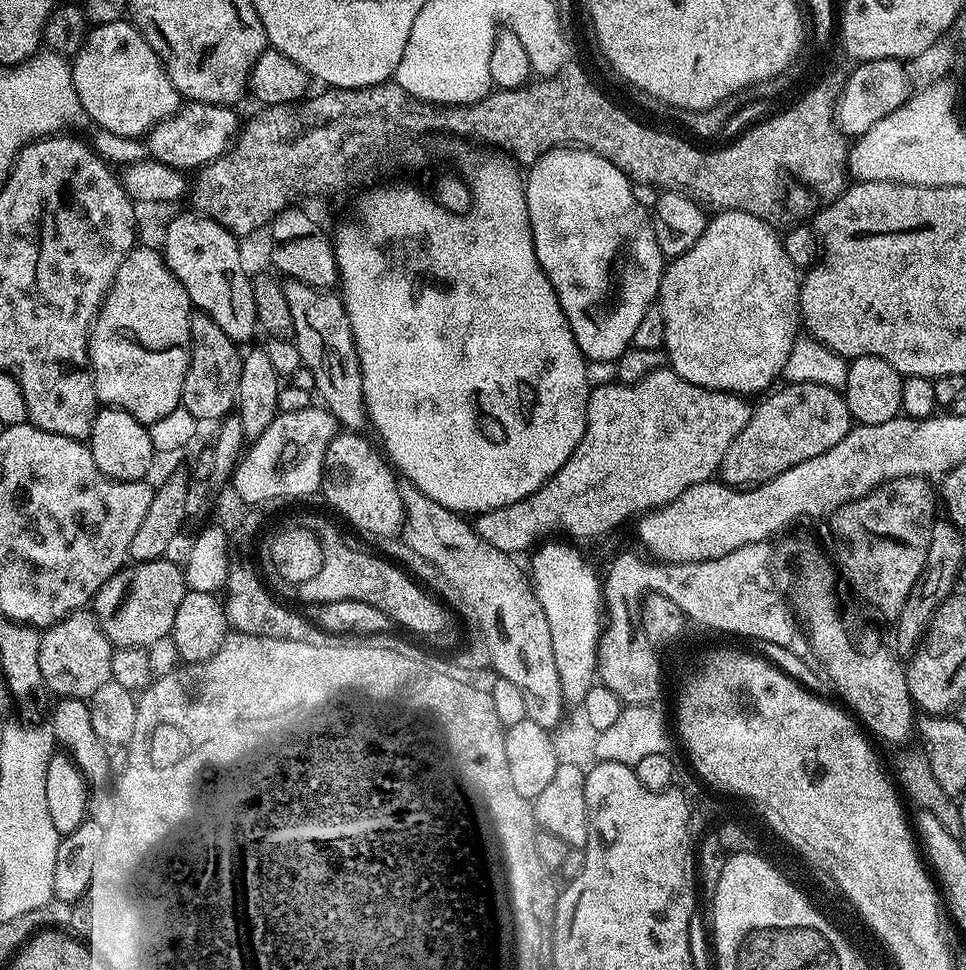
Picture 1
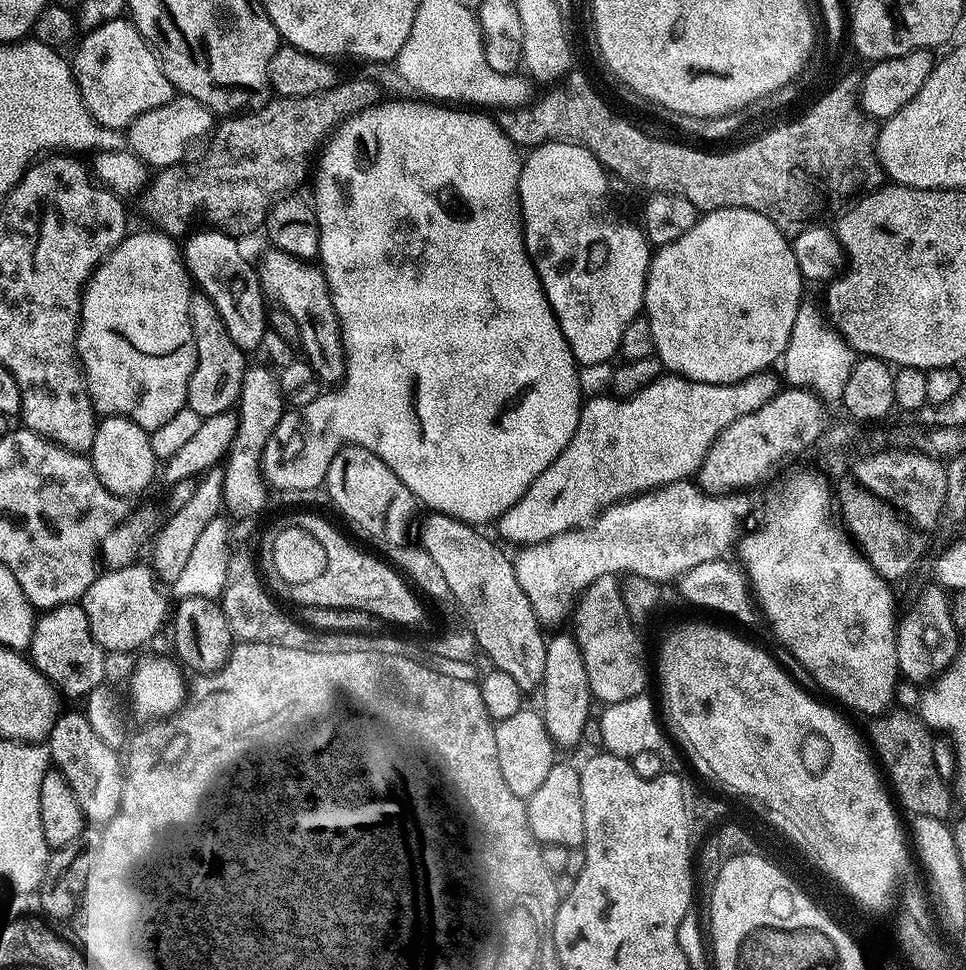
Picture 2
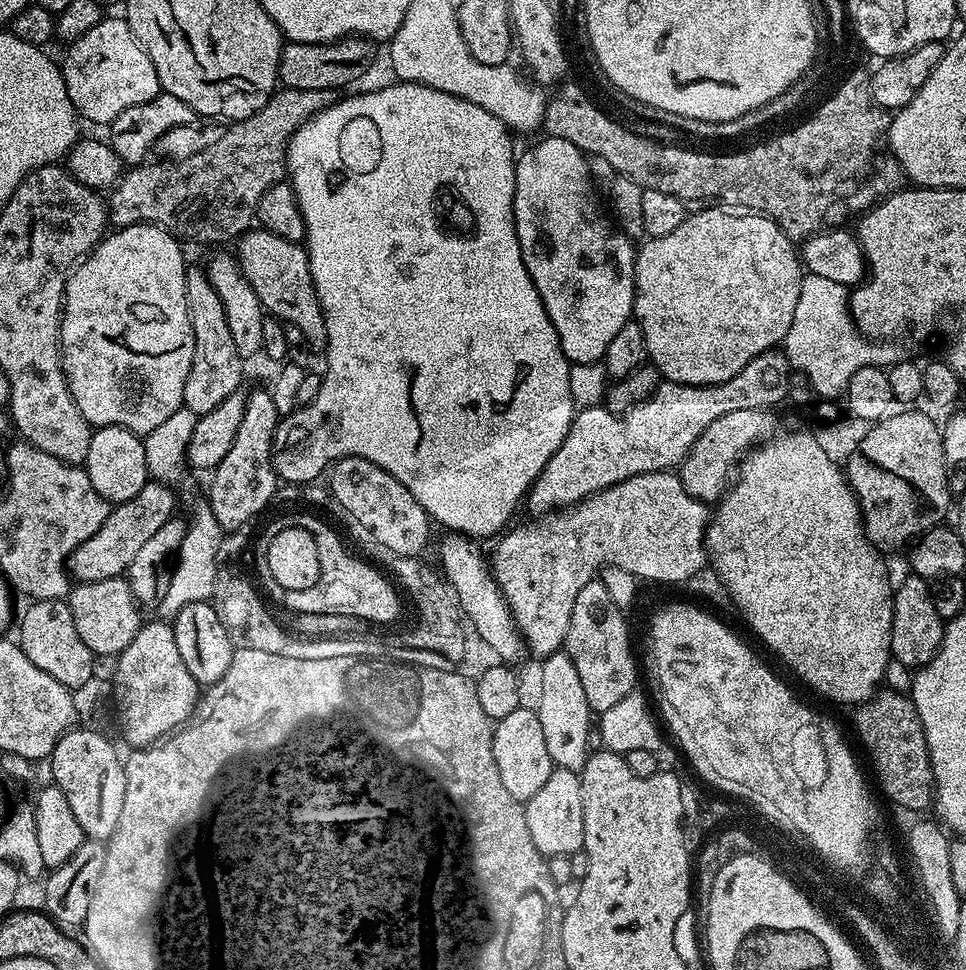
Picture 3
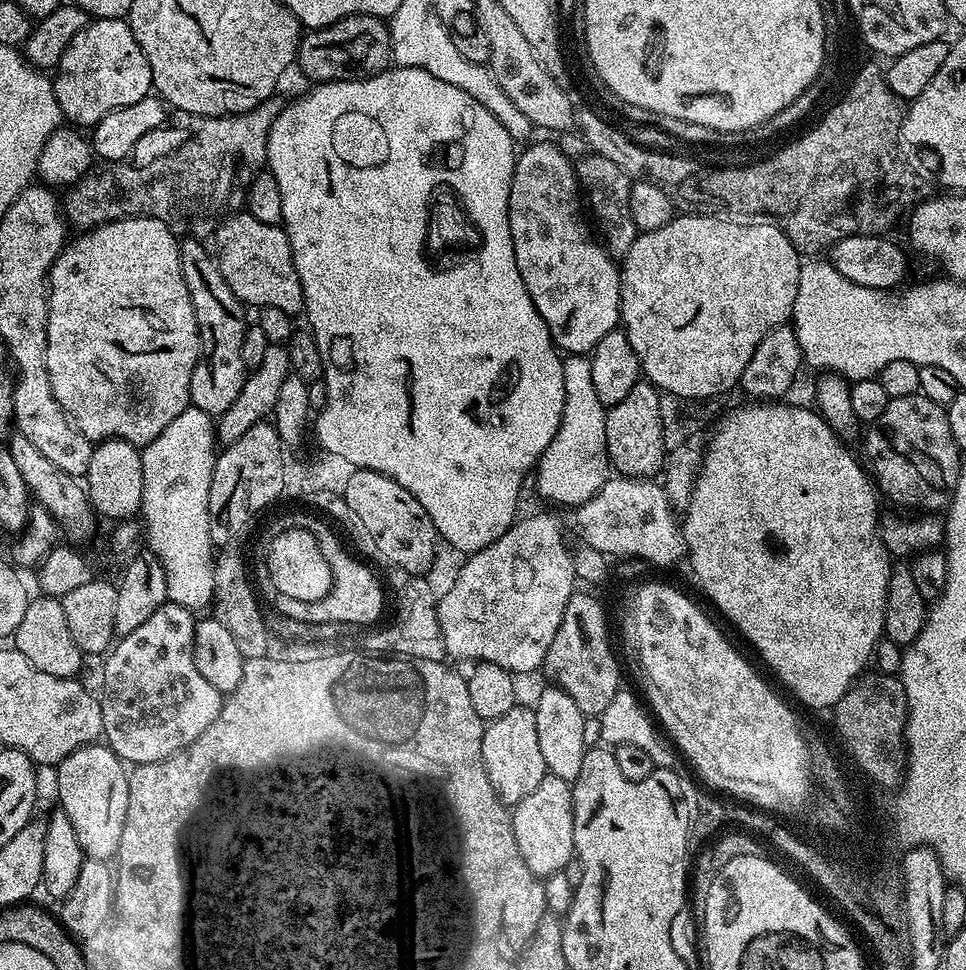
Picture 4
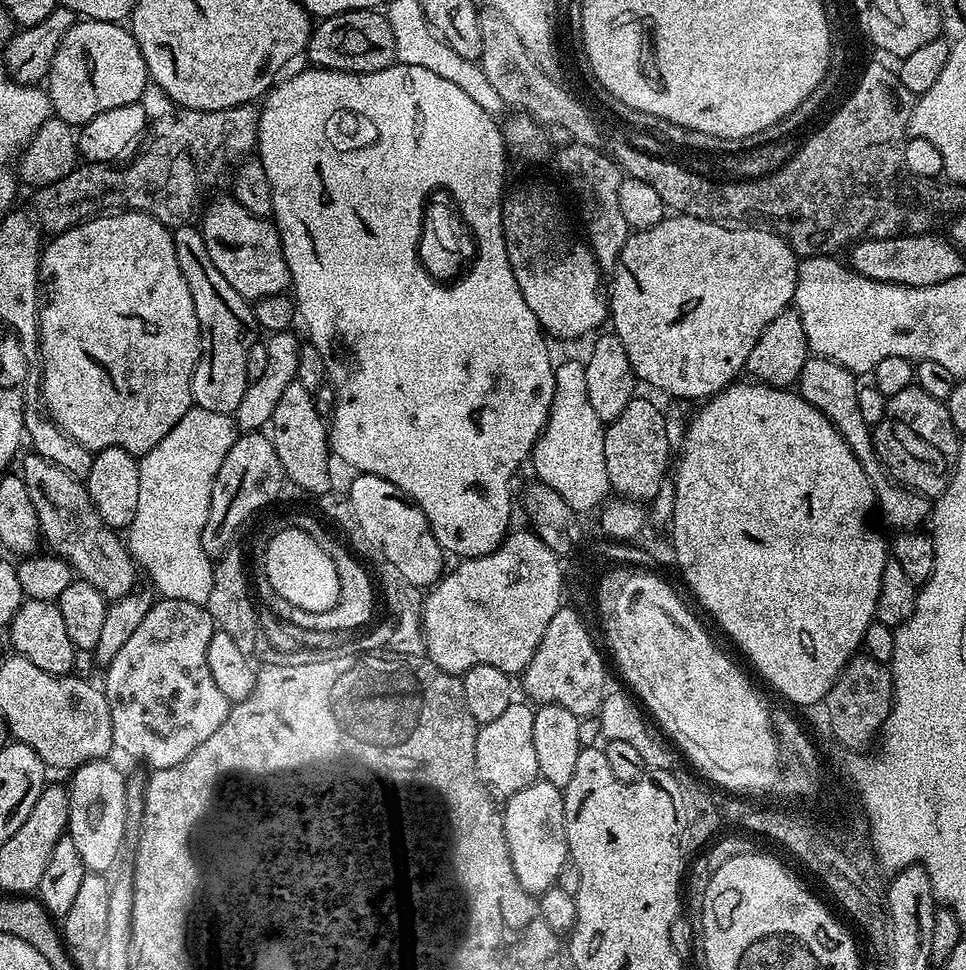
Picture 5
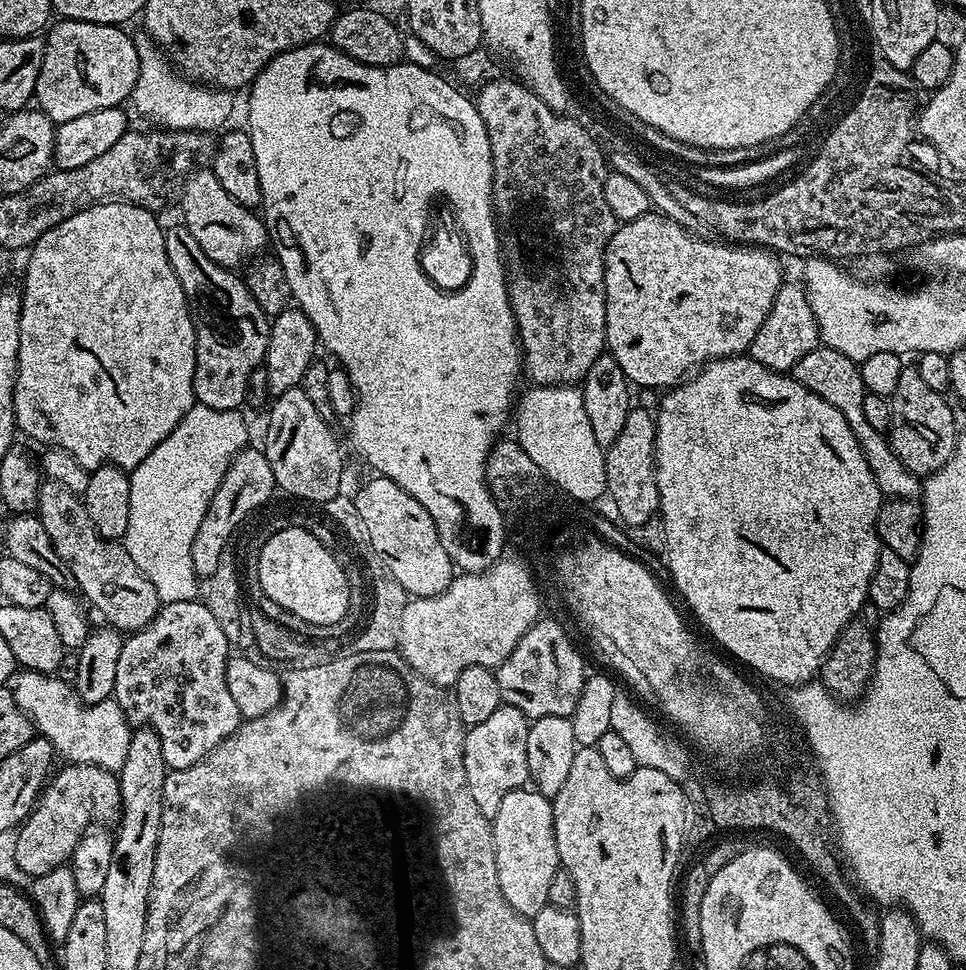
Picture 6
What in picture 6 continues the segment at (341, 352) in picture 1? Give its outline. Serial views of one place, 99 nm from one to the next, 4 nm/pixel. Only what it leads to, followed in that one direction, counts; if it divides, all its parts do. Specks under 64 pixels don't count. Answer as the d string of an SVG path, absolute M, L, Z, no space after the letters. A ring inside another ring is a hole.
M200 166L188 173L178 196L179 204L184 211L183 227L194 234L198 246L202 246L206 253L206 258L218 262L224 268L239 269L243 260L251 261L260 254L255 252L269 247L270 237L263 219L253 209L243 208L238 202L234 202L234 198L230 198L230 194L222 190L222 182L218 182L211 167Z

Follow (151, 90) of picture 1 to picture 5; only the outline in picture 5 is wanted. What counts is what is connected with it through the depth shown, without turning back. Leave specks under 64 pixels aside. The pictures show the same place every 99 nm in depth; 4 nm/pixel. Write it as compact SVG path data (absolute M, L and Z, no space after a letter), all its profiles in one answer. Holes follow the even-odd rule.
M83 18L66 30L46 77L55 119L73 126L83 126L106 110L137 103L149 84L148 67L131 31L120 22Z

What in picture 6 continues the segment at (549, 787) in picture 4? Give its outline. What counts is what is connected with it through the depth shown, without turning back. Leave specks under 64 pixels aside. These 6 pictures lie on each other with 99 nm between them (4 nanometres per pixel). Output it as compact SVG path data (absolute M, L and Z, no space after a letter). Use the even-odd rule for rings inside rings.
M531 786L515 788L506 798L502 798L502 806L498 806L496 815L491 817L492 837L494 838L494 854L498 866L498 886L502 886L502 894L506 902L522 917L531 918L548 904L550 881L560 868L558 846L554 838L554 814L552 800L537 792Z

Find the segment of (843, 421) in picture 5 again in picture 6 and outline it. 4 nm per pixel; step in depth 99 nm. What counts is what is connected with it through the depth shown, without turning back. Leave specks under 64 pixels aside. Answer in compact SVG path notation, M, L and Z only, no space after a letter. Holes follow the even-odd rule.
M823 346L810 350L810 354L798 358L798 362L790 370L797 382L806 386L818 398L830 402L834 410L838 410L846 418L850 430L854 430L854 438L858 438L858 446L862 446L862 454L866 458L866 466L870 466L870 474L874 474L874 482L878 482L881 497L893 500L914 500L921 495L922 480L915 476L906 466L902 466L902 458L894 454L889 437L883 432L874 430L866 419L864 409L864 383L860 373L860 365L855 360L846 358L846 354L838 354L838 350Z

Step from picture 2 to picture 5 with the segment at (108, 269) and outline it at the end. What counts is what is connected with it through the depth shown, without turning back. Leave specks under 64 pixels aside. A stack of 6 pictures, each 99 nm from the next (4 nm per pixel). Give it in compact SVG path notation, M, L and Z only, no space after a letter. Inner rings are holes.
M116 210L111 214L93 216L92 219L74 226L70 230L53 235L52 240L43 245L40 253L40 396L42 407L61 430L86 446L94 454L104 448L121 448L137 458L145 456L186 414L194 407L192 399L192 375L200 357L200 323L194 314L194 298L190 298L190 286L178 266L178 254L174 254L172 232L162 222L158 222L145 212Z

